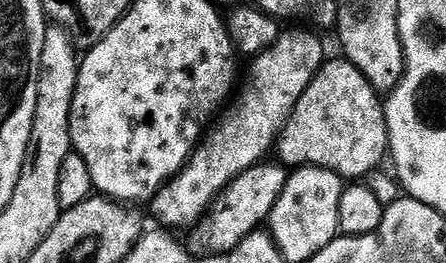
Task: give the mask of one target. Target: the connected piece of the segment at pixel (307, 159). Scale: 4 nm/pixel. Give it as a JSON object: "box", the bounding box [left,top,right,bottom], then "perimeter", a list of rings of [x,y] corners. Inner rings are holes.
{"box":[277,58,388,180],"perimeter":[[[346,58],[324,59],[319,73],[312,78],[301,98],[286,117],[277,136],[278,161],[289,168],[304,165],[319,166],[340,175],[345,180],[359,180],[380,167],[379,162],[388,155],[387,119],[383,113],[385,104],[380,93]]]}

